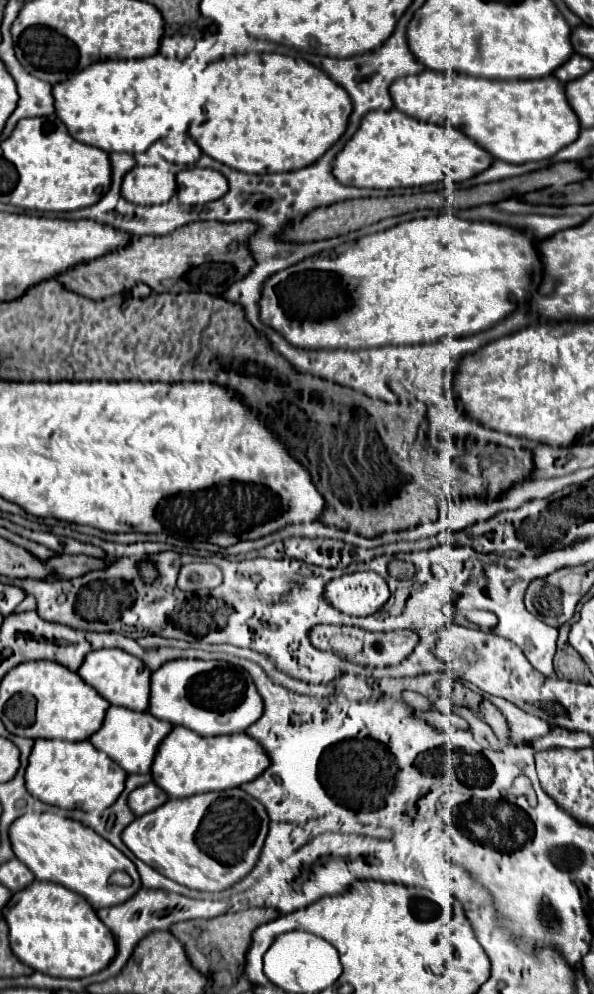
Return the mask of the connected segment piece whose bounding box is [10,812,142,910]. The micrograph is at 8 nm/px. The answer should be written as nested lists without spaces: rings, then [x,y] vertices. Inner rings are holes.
[[[28,812],[20,816],[10,826],[10,840],[16,858],[20,858],[32,870],[36,880],[48,880],[66,886],[84,896],[96,910],[130,900],[142,886],[140,874],[136,872],[136,864],[128,856],[124,856],[114,844],[104,840],[100,834],[92,832],[92,828],[60,814]],[[118,870],[132,876],[134,886],[112,884],[110,876]]]

